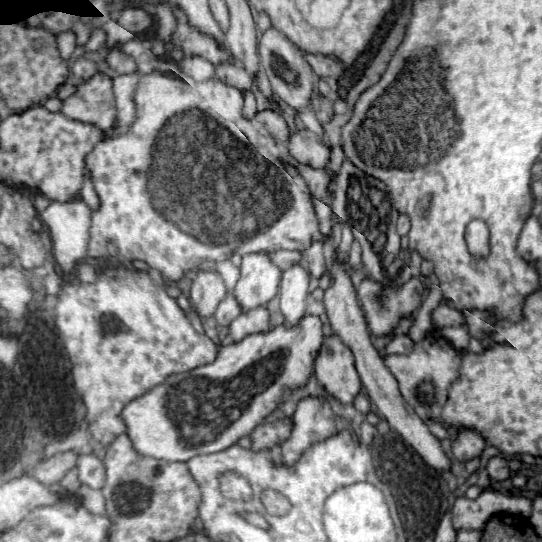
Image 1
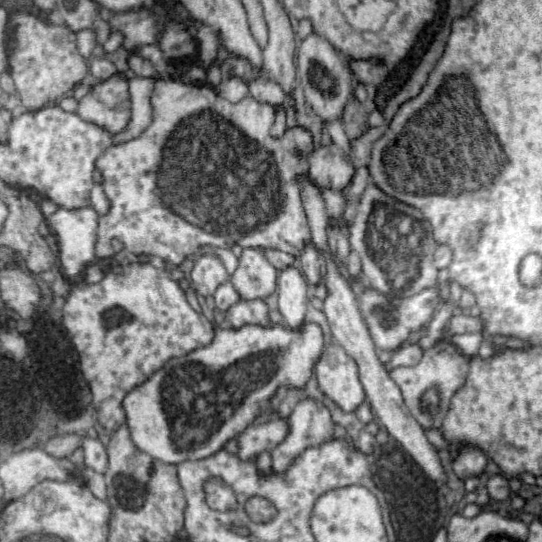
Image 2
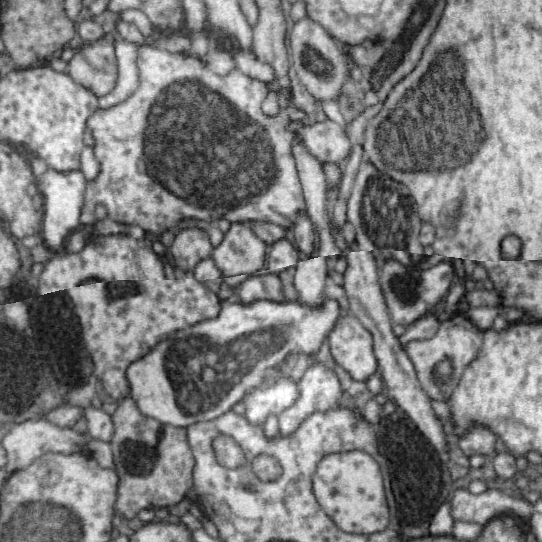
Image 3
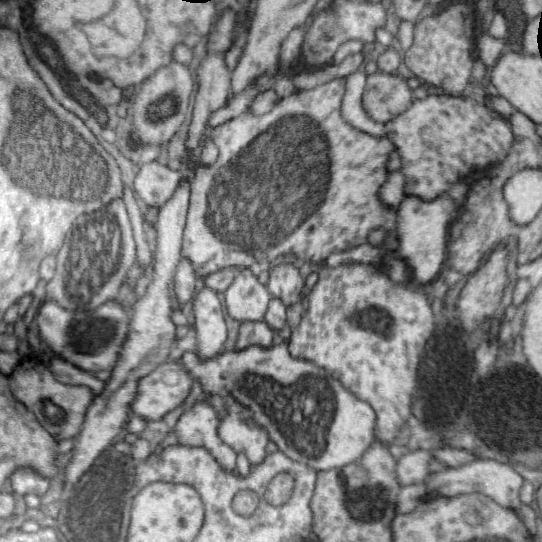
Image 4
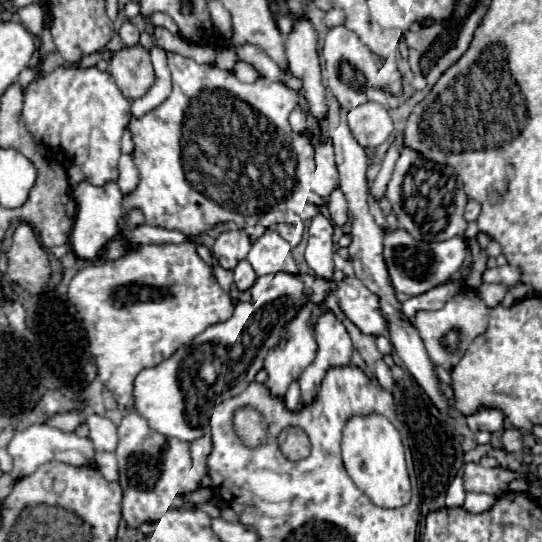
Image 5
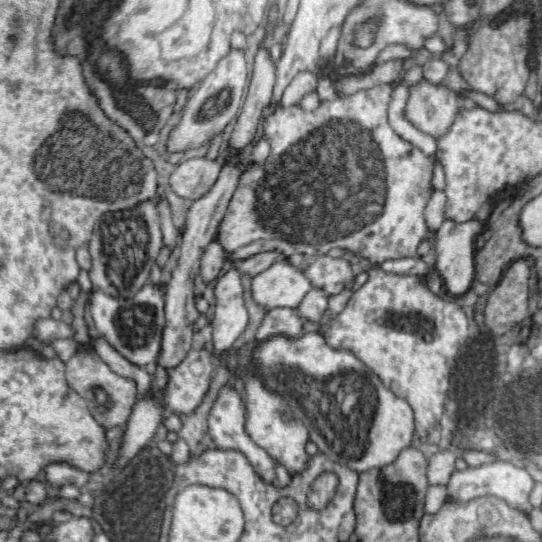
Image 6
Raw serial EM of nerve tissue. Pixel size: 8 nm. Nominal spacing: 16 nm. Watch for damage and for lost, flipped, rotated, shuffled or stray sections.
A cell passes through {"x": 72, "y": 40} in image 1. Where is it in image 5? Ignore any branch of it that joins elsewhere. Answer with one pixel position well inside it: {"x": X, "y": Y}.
{"x": 113, "y": 3}

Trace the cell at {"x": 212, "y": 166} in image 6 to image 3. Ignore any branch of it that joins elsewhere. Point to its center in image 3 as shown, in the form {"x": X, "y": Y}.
{"x": 326, "y": 141}

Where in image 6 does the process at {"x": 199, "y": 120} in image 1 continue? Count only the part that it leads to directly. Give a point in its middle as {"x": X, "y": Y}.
{"x": 341, "y": 182}

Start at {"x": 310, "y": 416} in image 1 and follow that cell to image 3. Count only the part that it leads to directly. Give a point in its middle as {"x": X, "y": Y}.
{"x": 319, "y": 391}

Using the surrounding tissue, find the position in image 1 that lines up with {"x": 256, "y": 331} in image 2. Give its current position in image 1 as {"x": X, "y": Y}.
{"x": 258, "y": 340}

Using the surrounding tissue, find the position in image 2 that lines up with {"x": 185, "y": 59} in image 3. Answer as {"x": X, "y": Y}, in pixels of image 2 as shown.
{"x": 199, "y": 90}

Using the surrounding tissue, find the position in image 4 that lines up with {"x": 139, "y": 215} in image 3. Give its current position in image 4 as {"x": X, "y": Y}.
{"x": 330, "y": 243}

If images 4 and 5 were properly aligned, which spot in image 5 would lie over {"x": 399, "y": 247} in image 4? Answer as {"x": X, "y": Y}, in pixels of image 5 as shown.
{"x": 115, "y": 228}

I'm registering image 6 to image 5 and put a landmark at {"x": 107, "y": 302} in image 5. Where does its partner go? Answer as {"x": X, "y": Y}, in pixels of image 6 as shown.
{"x": 436, "y": 336}

